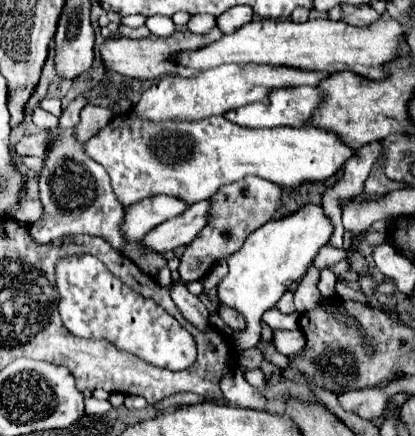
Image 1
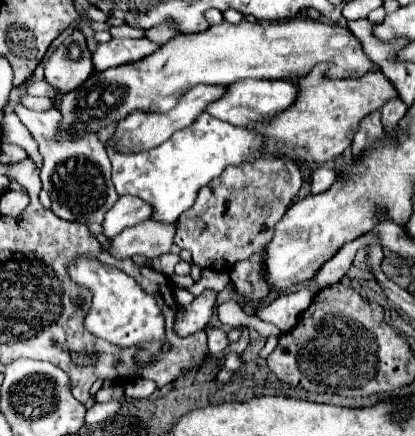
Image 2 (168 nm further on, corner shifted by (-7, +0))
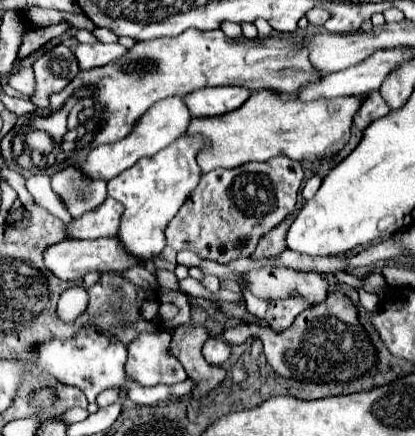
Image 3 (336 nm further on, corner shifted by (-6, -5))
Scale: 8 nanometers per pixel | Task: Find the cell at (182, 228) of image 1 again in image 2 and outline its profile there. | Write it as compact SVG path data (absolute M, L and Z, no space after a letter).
M145 220L143 224L125 228L119 236L109 240L109 248L103 248L103 252L111 254L115 260L127 260L137 254L157 258L171 250L173 236L175 236L175 224Z

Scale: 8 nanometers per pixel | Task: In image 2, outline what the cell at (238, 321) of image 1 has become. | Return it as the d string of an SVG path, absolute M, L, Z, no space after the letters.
M259 250L257 256L239 262L233 268L231 280L235 282L235 288L241 296L253 302L253 306L259 306L259 302L263 302L271 292L267 284L263 284L263 250Z

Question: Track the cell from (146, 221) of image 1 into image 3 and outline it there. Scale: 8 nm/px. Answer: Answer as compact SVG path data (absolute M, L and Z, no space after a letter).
M108 197L98 209L74 219L72 225L68 225L68 237L74 237L74 239L98 239L98 237L114 237L118 235L118 229L120 229L120 219L122 219L122 213L124 213L124 207L120 201L114 201L112 197Z

